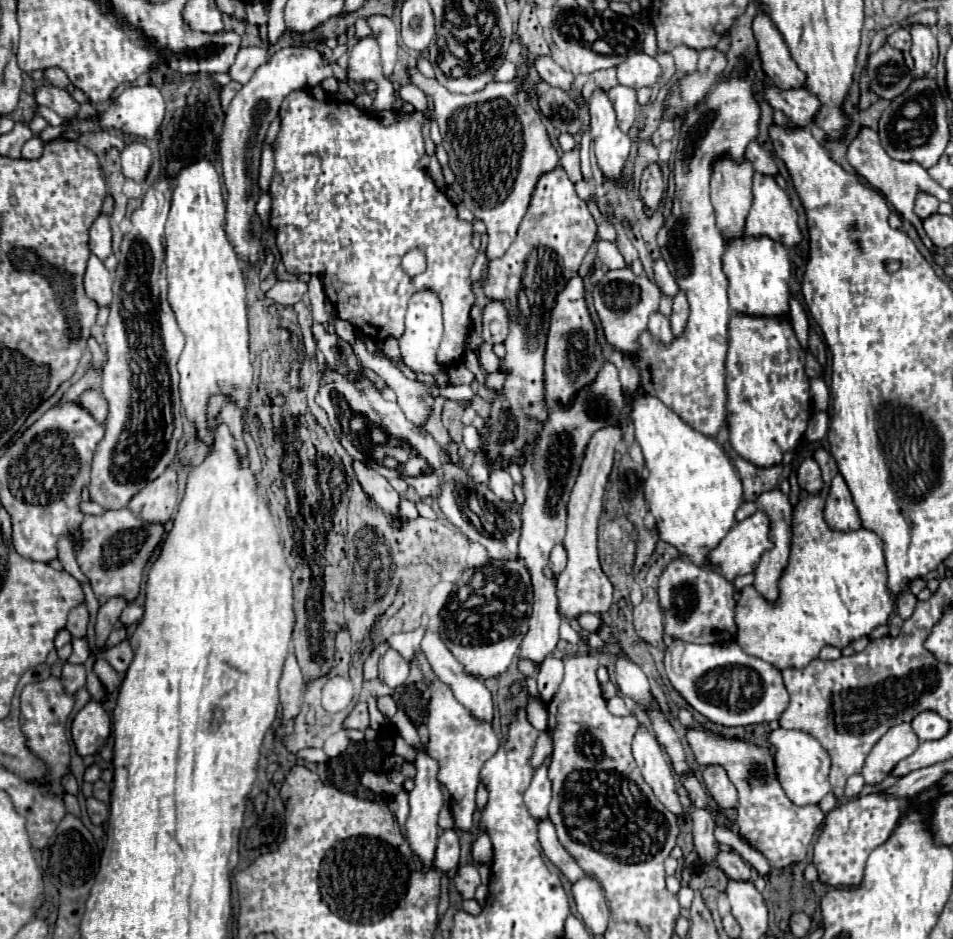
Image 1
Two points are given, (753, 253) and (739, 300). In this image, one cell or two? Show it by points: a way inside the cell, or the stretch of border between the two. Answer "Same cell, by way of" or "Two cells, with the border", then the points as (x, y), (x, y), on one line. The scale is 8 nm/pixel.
Same cell, by way of (744, 261), (748, 272), (741, 288), (741, 300)

